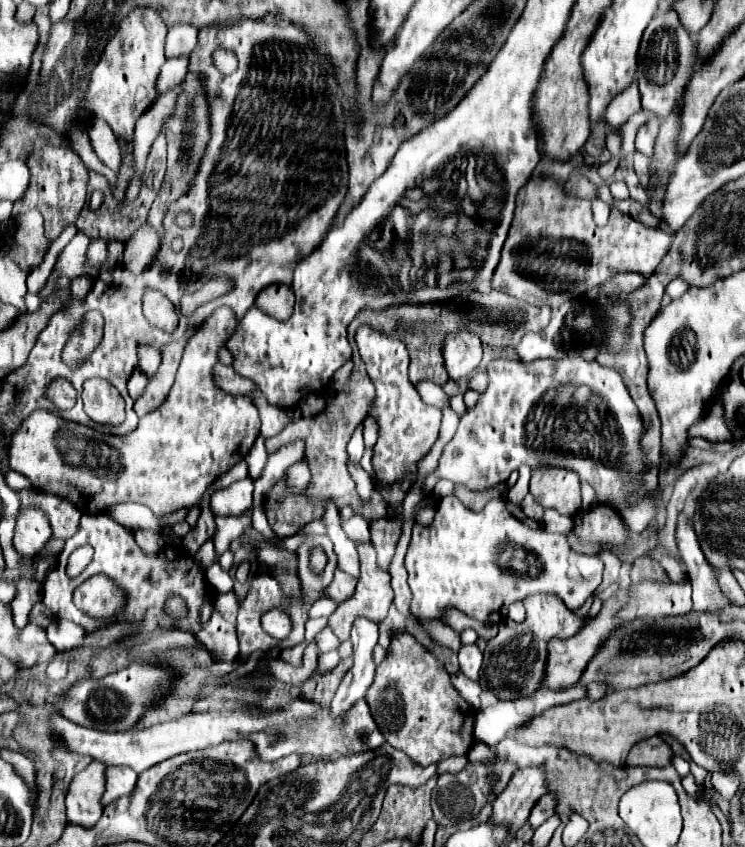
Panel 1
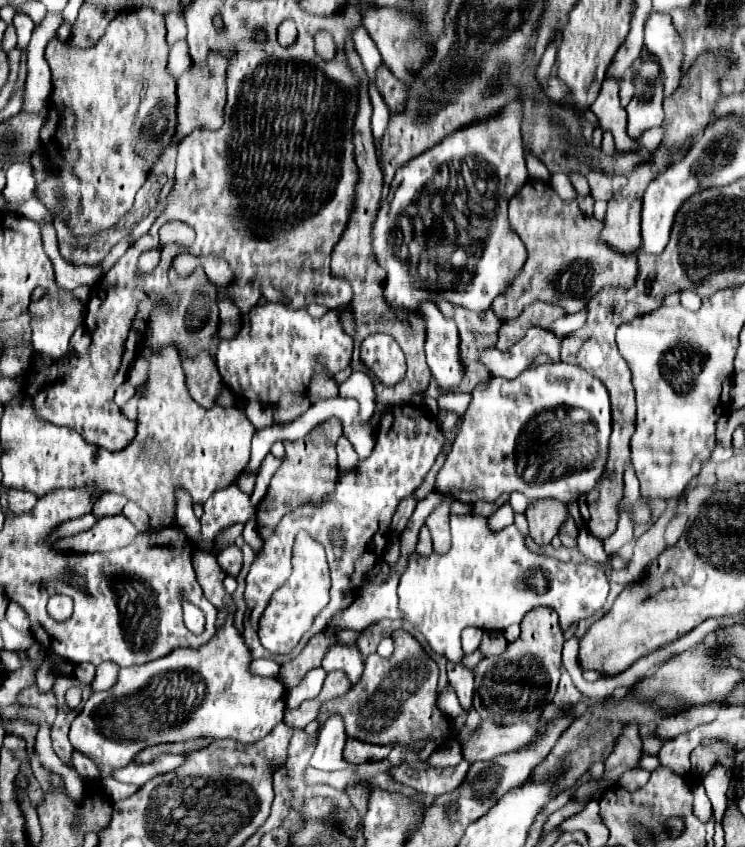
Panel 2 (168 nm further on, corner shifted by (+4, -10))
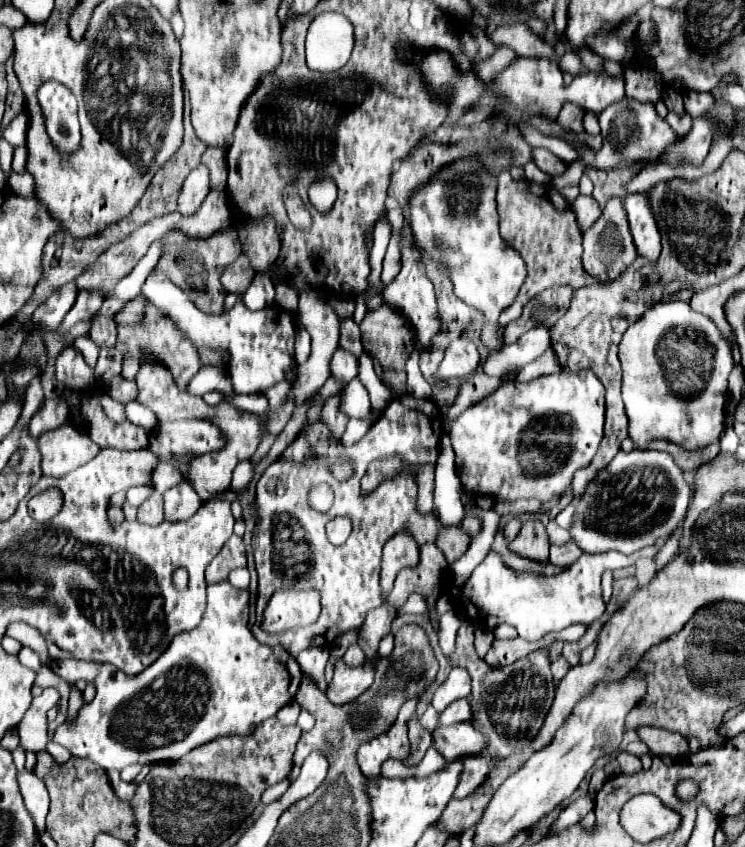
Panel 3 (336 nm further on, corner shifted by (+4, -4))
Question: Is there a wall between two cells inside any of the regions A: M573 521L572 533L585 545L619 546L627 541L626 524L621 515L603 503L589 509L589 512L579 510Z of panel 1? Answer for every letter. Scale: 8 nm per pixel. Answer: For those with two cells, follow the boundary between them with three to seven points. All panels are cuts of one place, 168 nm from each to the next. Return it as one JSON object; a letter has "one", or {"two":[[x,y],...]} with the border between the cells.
{"A":"one"}

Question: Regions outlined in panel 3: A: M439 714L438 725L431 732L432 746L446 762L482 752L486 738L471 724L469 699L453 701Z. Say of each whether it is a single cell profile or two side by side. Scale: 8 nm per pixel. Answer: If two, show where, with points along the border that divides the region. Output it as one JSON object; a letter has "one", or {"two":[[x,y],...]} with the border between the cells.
{"A":{"two":[[470,722],[454,723],[438,724]]}}

